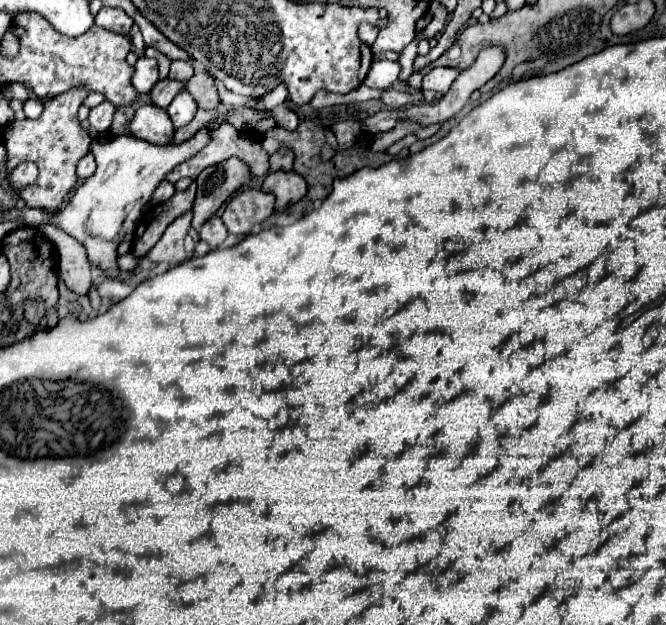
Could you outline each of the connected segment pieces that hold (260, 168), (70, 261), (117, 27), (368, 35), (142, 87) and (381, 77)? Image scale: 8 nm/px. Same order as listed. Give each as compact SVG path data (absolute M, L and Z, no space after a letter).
M224 122L218 129L212 132L210 144L206 148L202 148L200 152L196 152L194 156L190 156L186 162L178 164L172 172L166 174L166 180L176 184L180 178L196 178L204 168L208 166L214 166L214 164L220 164L232 156L240 158L248 168L250 168L250 176L264 176L270 172L270 164L268 164L268 154L264 152L262 144L260 144L260 138L258 142L254 140L255 136L253 133L238 130L232 124Z
M44 226L42 230L46 232L46 238L56 246L58 270L66 288L82 296L88 294L92 286L92 276L90 276L90 264L86 260L84 246L78 244L72 236L64 234L64 230L60 228L56 230L52 226Z
M102 6L102 10L96 14L96 26L102 26L102 28L108 28L116 34L128 34L130 26L132 26L132 18L120 10L120 8L106 8Z
M362 22L362 24L358 26L358 38L360 38L362 42L366 42L368 46L374 44L376 36L378 36L378 28L376 28L374 24L370 24L370 22Z
M140 56L134 64L134 74L132 74L132 86L136 92L150 92L152 84L158 82L158 66L154 58Z
M380 60L380 62L374 62L370 66L370 72L364 80L364 84L368 88L378 88L378 90L388 90L392 86L392 82L398 80L398 72L400 72L400 66L396 62L390 62L390 60Z

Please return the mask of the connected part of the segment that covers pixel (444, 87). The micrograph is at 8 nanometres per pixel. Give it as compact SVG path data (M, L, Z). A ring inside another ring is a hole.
M434 68L432 72L428 72L424 76L422 90L432 90L432 92L446 94L450 84L456 80L456 76L458 76L458 70L454 70L454 68Z

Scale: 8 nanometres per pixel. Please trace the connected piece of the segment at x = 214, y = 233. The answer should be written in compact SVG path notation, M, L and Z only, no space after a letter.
M212 216L202 228L200 228L200 240L208 242L212 250L216 250L224 240L226 240L228 232L224 228L224 222L218 216Z

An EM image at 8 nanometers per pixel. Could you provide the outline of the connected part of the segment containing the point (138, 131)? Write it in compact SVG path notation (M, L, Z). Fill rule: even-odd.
M148 104L136 110L134 118L130 120L130 134L138 140L166 146L172 142L174 128L172 128L172 120L168 120L166 110Z

